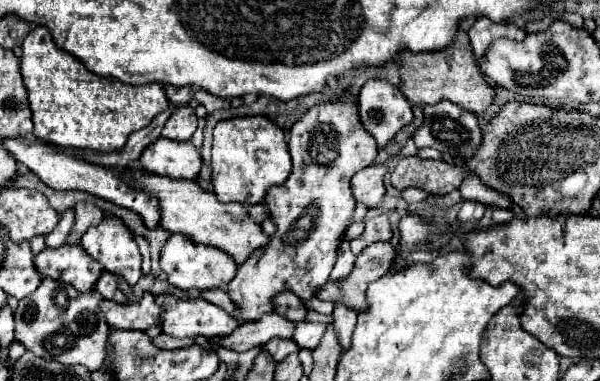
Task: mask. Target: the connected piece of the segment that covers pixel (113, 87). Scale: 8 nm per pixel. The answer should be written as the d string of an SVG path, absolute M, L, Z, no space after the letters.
M35 27L25 37L21 73L33 113L33 135L59 147L121 151L133 131L147 127L169 105L159 83L131 85L87 71L81 61L53 43L45 27Z

